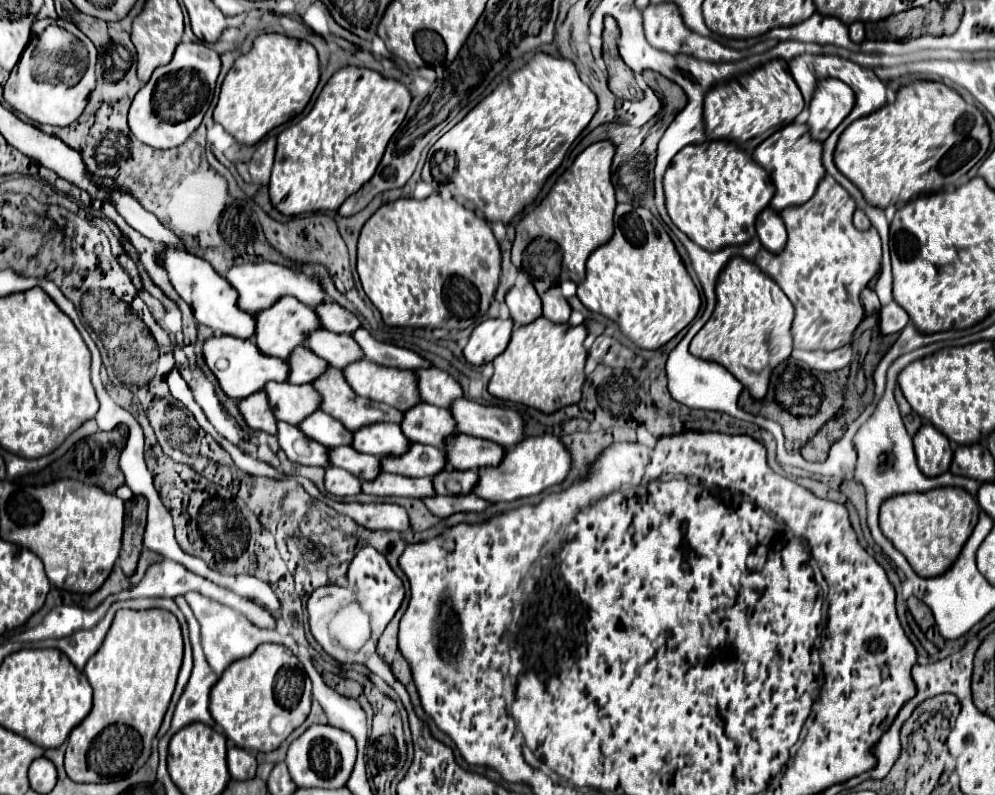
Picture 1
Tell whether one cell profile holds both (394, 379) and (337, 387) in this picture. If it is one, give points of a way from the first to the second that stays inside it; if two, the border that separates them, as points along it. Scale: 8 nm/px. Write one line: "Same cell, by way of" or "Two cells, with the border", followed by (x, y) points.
Two cells, with the border (343, 371), (349, 386), (359, 396), (369, 398), (369, 400), (374, 400), (375, 402), (388, 404), (405, 413)

